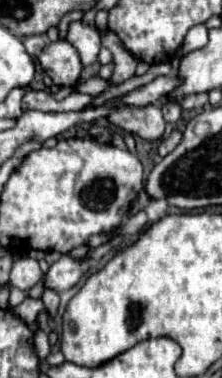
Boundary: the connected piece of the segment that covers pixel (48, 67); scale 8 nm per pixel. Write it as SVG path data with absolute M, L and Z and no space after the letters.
M63 41L45 45L43 53L37 57L41 69L55 81L55 85L75 85L81 73L81 61L77 49Z

